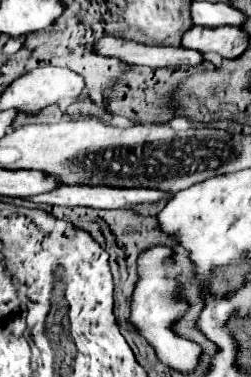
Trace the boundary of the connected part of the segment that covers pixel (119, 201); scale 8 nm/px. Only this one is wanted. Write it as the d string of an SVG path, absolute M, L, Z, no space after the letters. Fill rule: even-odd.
M63 185L57 191L49 191L37 197L27 197L31 203L61 205L61 207L93 207L93 209L121 209L125 205L137 205L145 201L157 201L165 193L155 189L115 189L115 187L91 187L91 185Z

